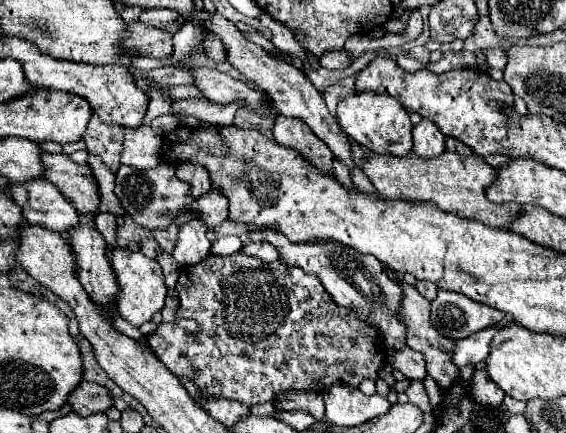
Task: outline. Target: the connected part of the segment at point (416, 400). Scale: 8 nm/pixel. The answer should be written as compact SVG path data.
M414 381L408 389L406 389L406 395L408 395L408 401L410 403L414 403L420 411L430 411L430 413L434 413L434 407L428 403L428 395L426 395L426 391L424 391L424 385L422 385L422 381Z

